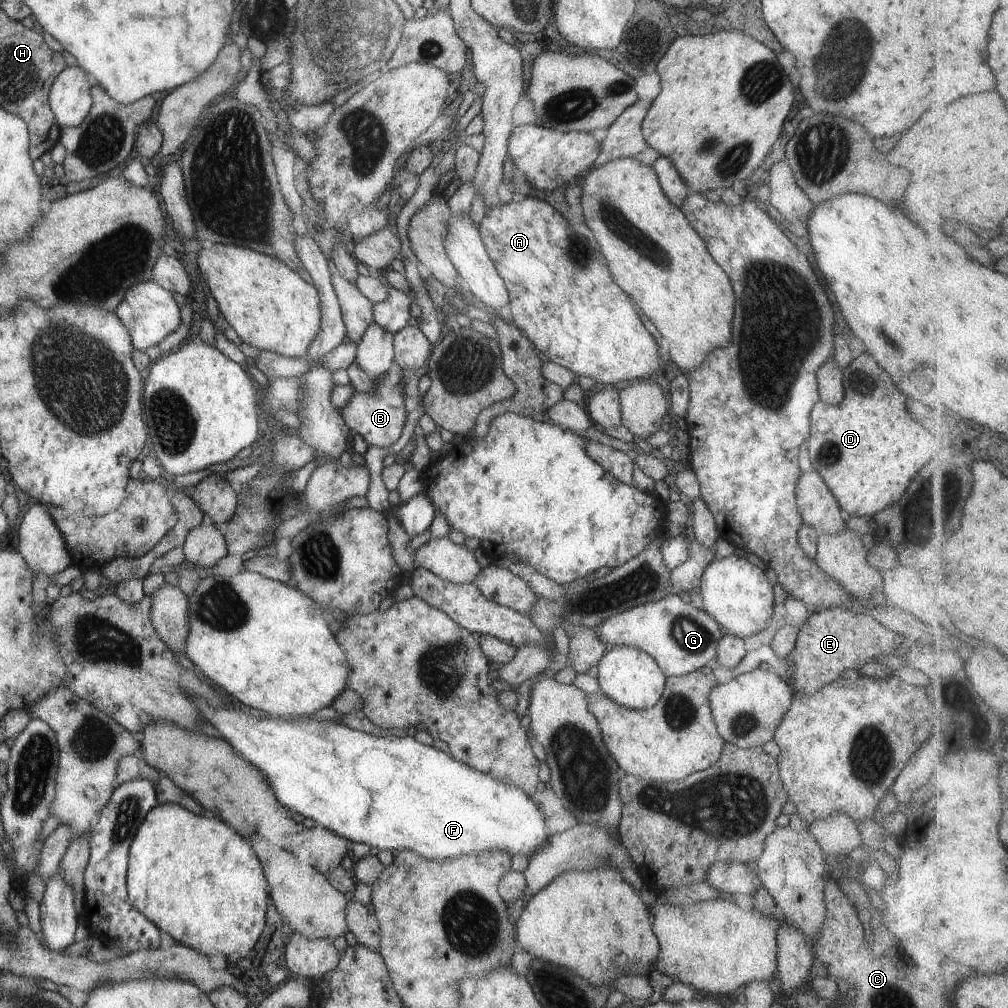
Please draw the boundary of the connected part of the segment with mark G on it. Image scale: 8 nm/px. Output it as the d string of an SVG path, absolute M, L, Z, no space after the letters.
M668 595L660 600L638 605L624 612L612 615L603 620L595 631L607 650L619 646L636 647L647 652L658 663L660 670L668 677L679 677L712 665L717 655L718 641L722 638L720 625L705 611L684 603L679 596Z

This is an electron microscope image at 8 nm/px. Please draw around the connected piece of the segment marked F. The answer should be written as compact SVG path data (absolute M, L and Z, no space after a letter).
M189 697L199 708L201 715L206 722L215 726L222 736L233 746L233 750L246 759L257 771L262 770L270 782L270 786L276 795L276 802L280 803L287 810L292 809L304 815L305 817L315 820L318 825L327 828L330 832L335 832L338 836L353 842L364 842L370 847L376 847L378 850L391 850L399 852L401 850L411 850L421 857L431 861L442 859L456 858L462 855L476 854L485 850L506 851L512 858L522 855L532 858L533 854L542 847L550 836L545 825L545 816L540 805L537 805L530 795L527 795L520 787L507 783L505 780L497 779L491 774L477 771L467 764L457 761L452 755L440 751L434 746L423 745L418 743L412 733L403 738L392 736L373 736L372 733L353 730L350 727L334 721L312 720L308 716L293 718L257 718L253 715L246 714L238 708L209 705L202 697Z

